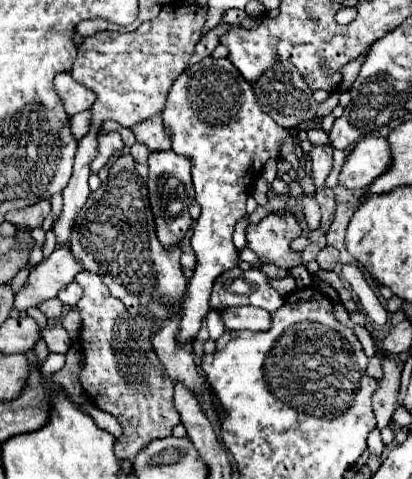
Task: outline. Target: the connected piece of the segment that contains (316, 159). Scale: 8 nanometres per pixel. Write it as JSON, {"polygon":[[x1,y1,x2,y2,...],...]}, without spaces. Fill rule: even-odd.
{"polygon":[[312,146,310,150,310,158,312,158,312,178,314,178,314,186,316,192,324,190,326,186,326,178,332,170,332,146]]}

